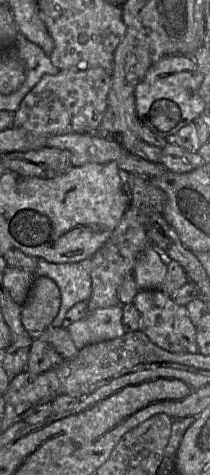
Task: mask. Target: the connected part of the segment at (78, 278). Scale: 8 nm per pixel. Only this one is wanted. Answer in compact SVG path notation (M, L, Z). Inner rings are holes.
M37 259L34 275L49 278L59 291L59 305L48 327L62 327L69 308L77 302L86 302L85 269L86 260L58 263Z

